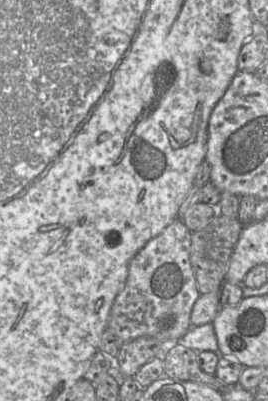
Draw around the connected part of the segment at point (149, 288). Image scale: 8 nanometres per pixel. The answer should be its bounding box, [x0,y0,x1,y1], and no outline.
[107,219,201,343]

